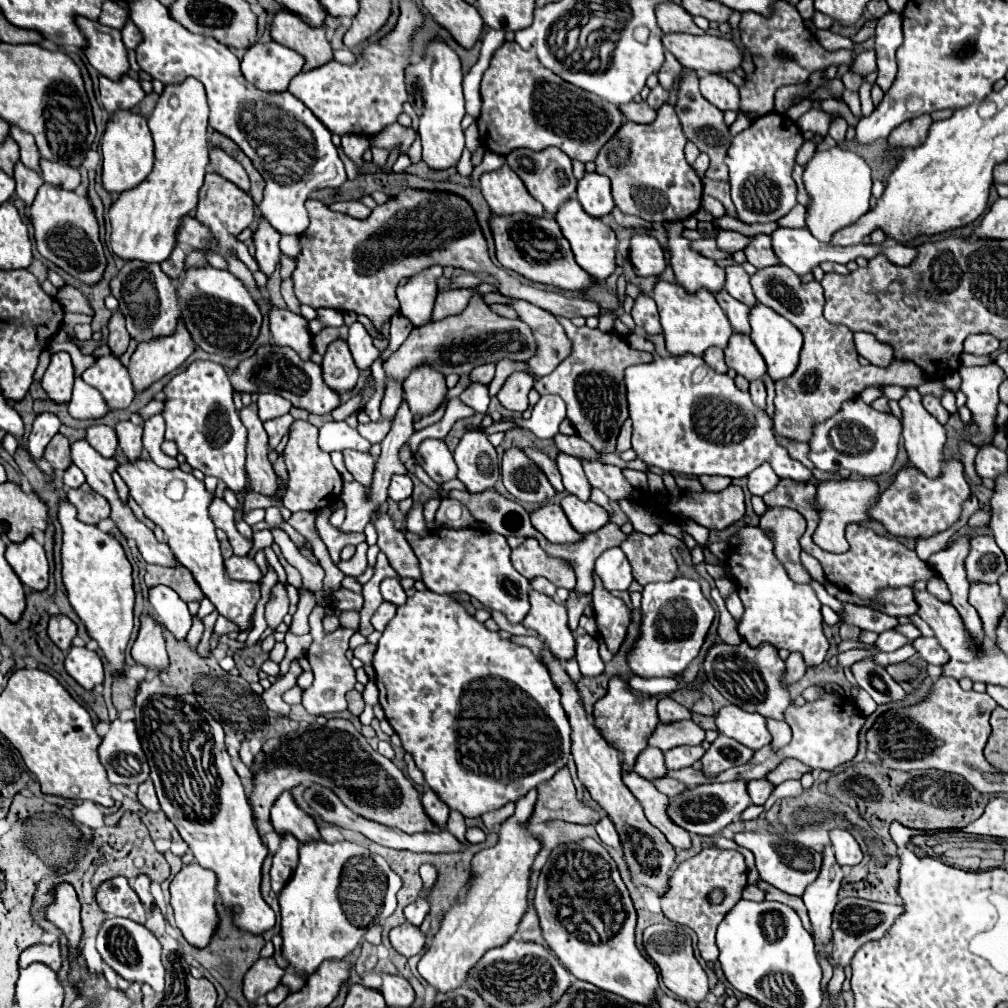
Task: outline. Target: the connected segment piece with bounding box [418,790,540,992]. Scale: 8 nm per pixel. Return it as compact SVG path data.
M536 790L528 792L516 802L516 812L500 828L500 840L494 848L480 850L472 860L474 882L462 904L452 906L446 912L438 934L434 936L430 948L418 962L420 976L436 988L436 992L450 992L464 984L468 970L484 952L506 944L516 932L516 926L526 910L528 880L536 854L540 852L540 842L524 830L526 820L532 814L536 802Z

